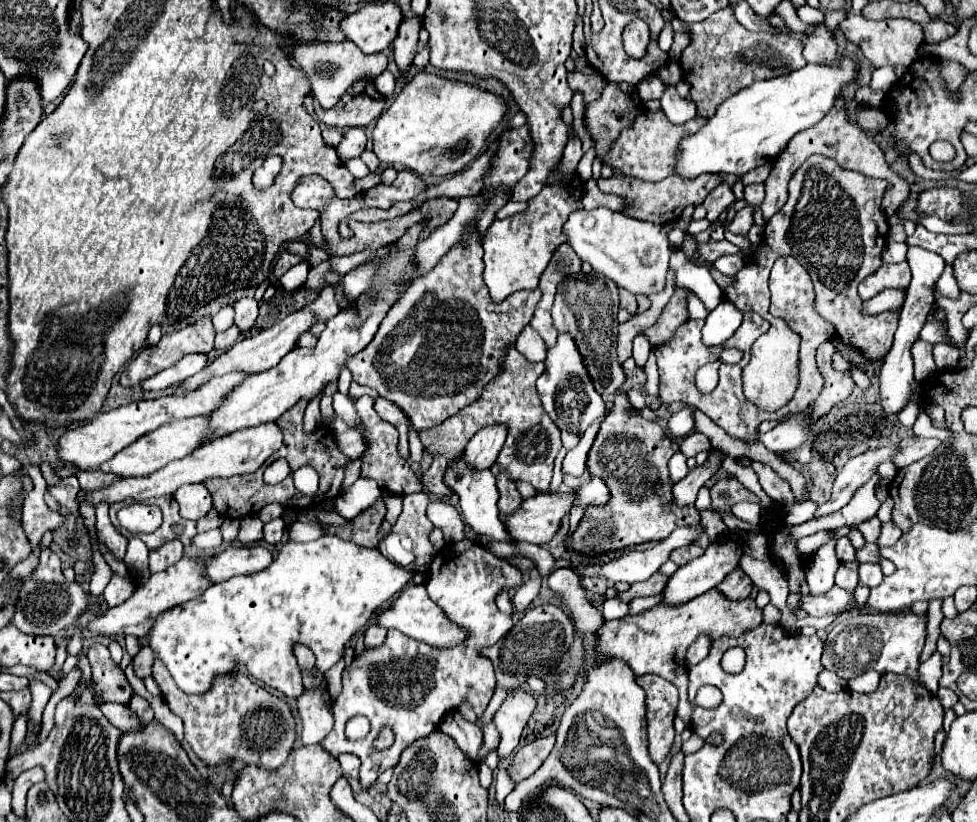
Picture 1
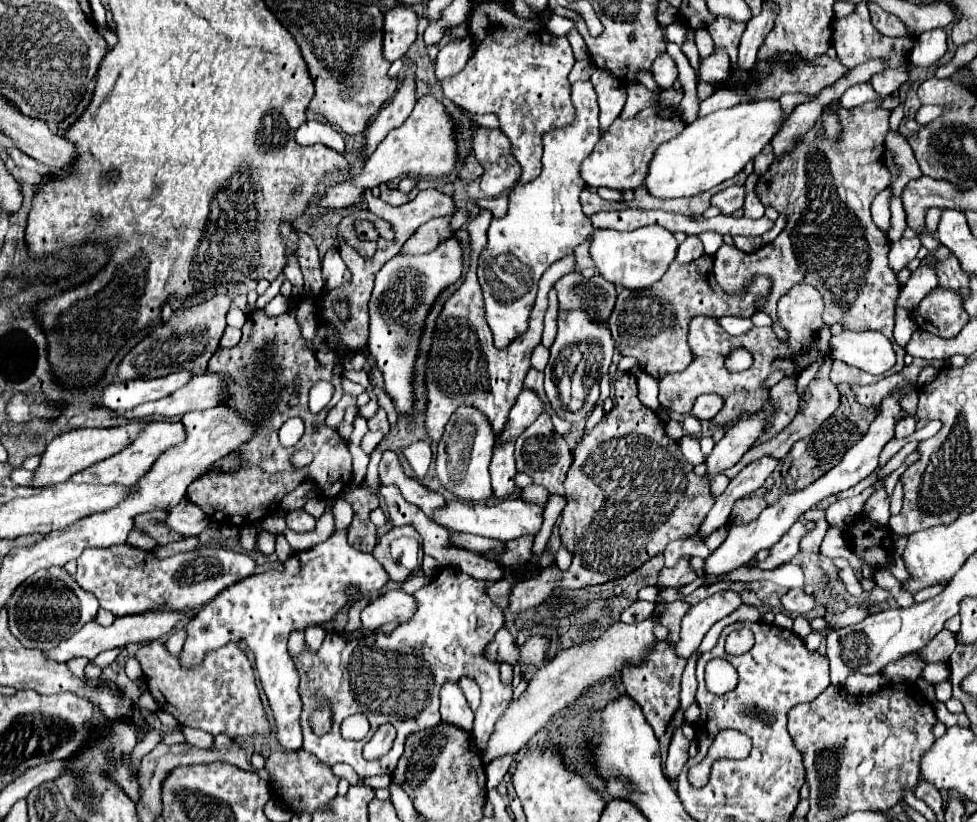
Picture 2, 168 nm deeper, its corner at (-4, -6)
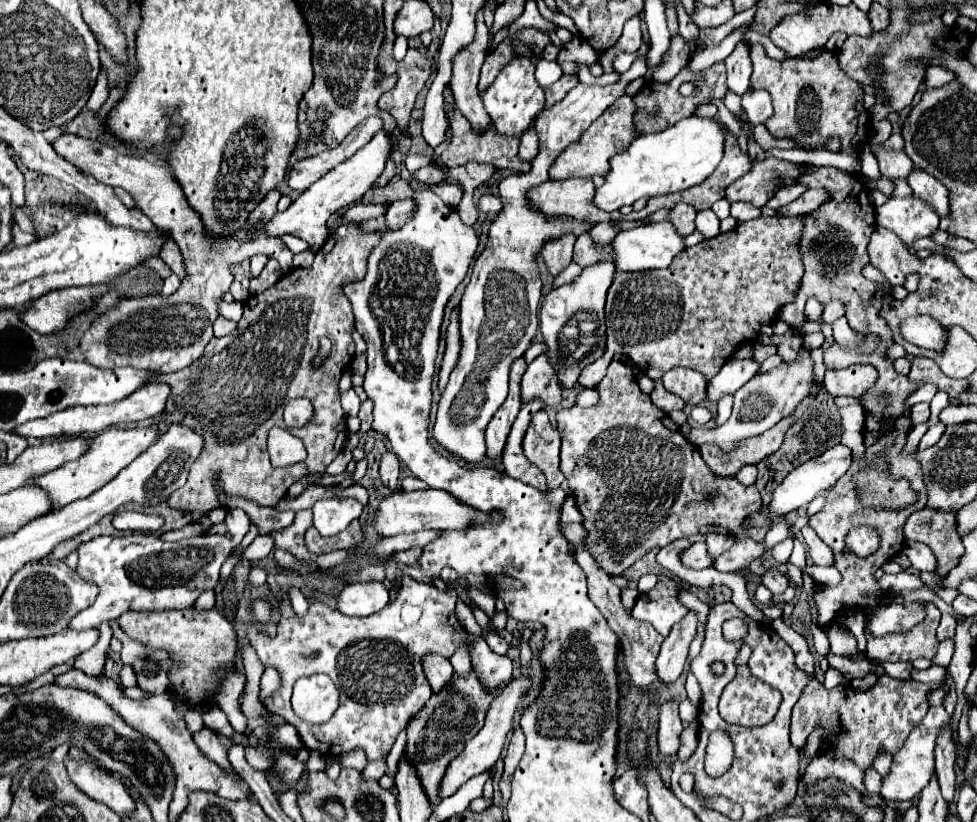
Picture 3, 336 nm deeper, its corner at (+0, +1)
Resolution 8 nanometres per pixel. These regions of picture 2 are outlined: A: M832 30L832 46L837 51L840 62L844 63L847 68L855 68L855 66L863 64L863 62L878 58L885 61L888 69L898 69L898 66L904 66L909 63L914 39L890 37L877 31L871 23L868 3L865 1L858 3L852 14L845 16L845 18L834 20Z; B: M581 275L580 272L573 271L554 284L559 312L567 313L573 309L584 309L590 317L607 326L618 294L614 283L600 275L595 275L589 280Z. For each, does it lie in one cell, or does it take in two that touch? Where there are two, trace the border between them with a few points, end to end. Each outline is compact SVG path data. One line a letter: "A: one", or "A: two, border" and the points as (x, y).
A: one
B: one

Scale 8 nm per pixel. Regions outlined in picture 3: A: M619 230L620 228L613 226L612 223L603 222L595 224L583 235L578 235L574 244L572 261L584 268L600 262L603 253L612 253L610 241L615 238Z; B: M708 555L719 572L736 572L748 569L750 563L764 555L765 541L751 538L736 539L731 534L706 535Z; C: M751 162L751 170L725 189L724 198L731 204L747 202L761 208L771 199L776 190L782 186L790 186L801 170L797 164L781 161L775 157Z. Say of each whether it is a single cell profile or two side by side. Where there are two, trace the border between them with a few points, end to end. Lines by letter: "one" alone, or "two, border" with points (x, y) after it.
A: two, border (588, 232), (587, 234), (597, 245), (609, 244)
B: two, border (736, 539), (725, 550), (713, 562)
C: one

